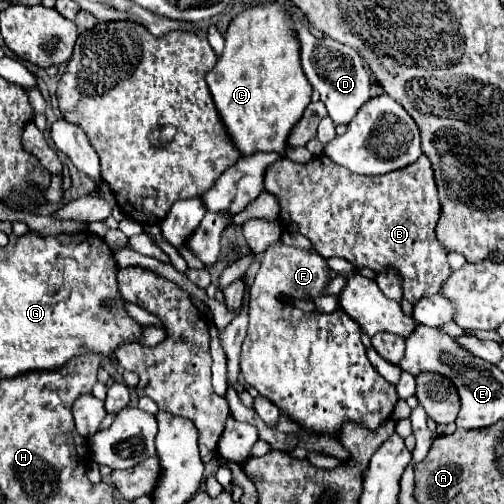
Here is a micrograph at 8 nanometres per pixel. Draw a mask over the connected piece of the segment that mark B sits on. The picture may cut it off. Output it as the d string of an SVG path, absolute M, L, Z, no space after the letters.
M324 154L312 158L308 164L296 164L284 156L266 170L264 182L266 190L280 202L282 224L292 224L326 258L340 256L352 262L356 268L370 268L374 272L384 272L390 268L400 272L404 296L412 304L424 296L438 294L442 282L452 274L446 260L446 250L442 250L434 234L436 222L440 218L440 202L436 194L434 172L430 160L424 154L414 164L384 176L358 176L334 164Z

